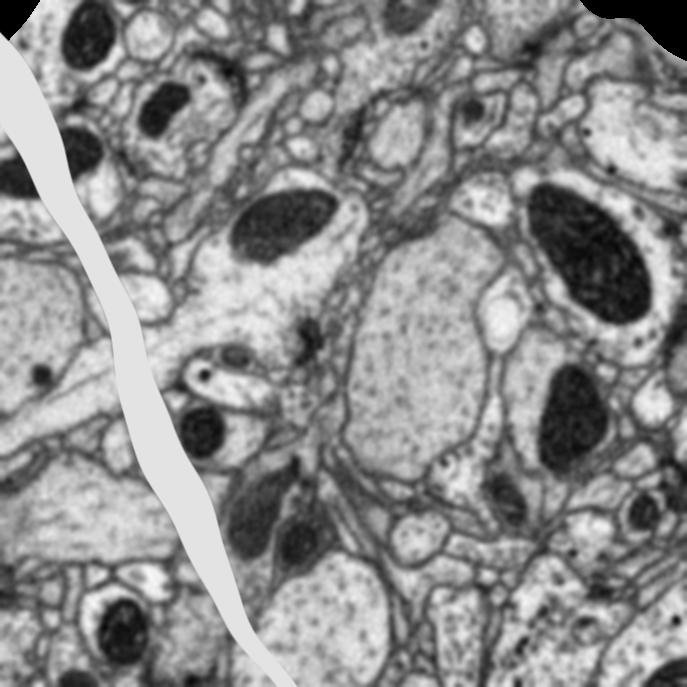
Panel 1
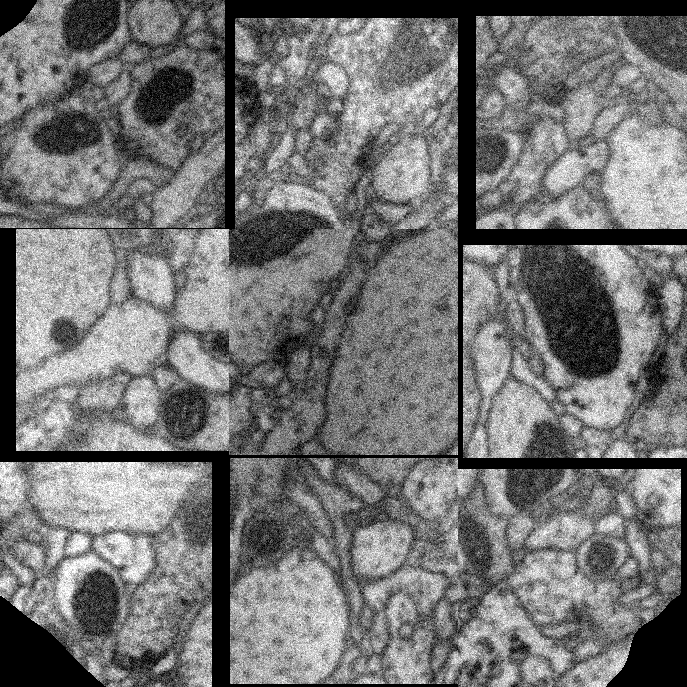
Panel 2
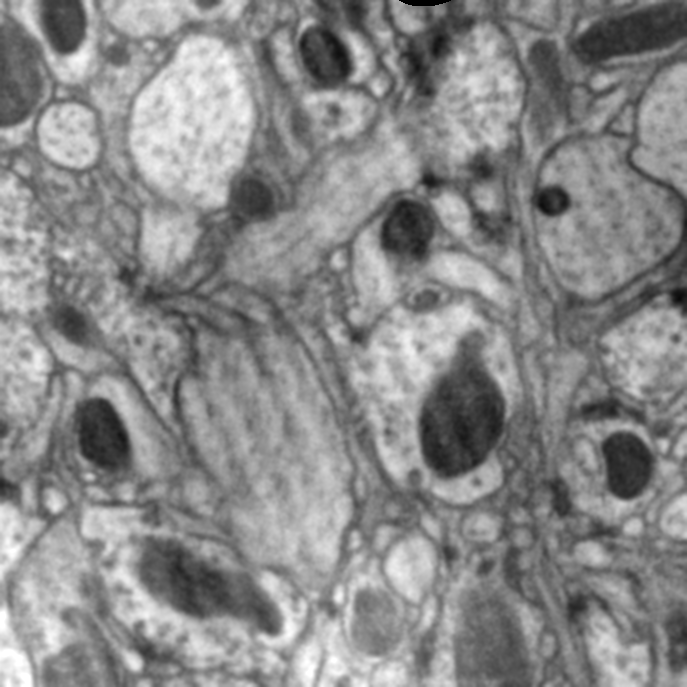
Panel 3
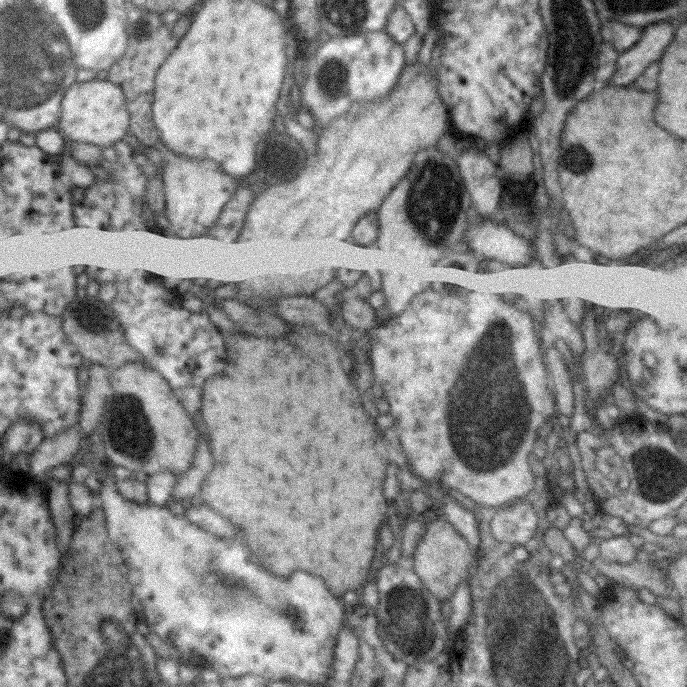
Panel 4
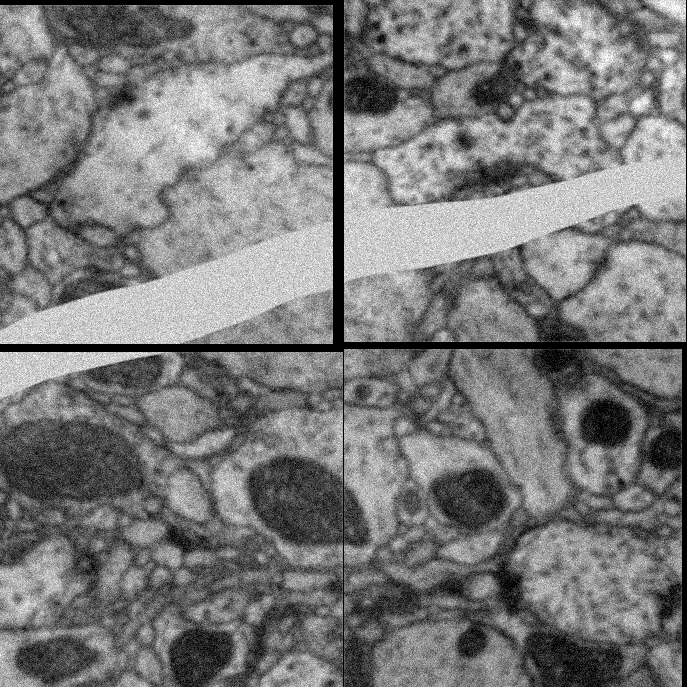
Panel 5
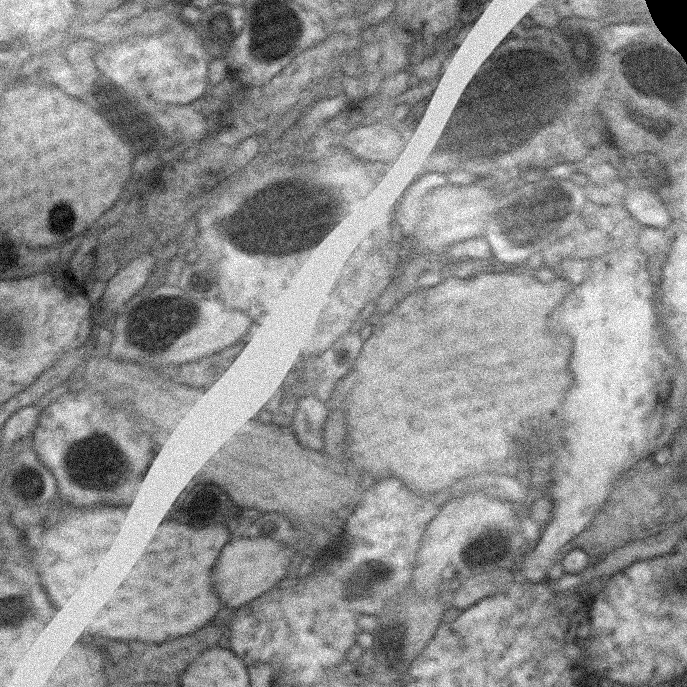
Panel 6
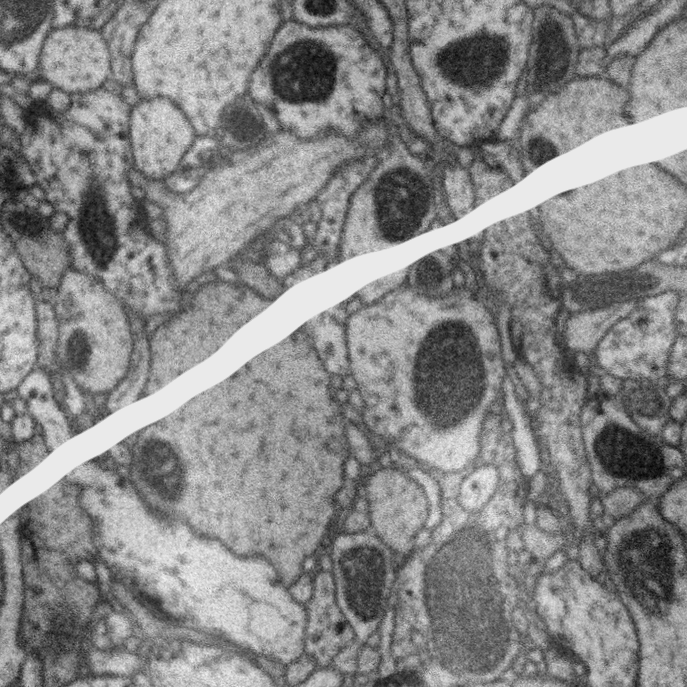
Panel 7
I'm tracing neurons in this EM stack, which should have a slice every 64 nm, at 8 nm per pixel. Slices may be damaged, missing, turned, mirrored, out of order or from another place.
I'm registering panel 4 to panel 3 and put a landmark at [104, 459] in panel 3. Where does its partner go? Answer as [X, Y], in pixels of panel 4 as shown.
[133, 454]

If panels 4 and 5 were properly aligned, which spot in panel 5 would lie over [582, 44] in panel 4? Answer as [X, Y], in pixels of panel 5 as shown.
[573, 674]

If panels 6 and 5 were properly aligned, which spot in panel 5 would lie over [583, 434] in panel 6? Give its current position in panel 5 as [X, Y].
[211, 124]

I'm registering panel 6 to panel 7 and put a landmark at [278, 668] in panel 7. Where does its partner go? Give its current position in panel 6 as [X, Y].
[653, 256]

